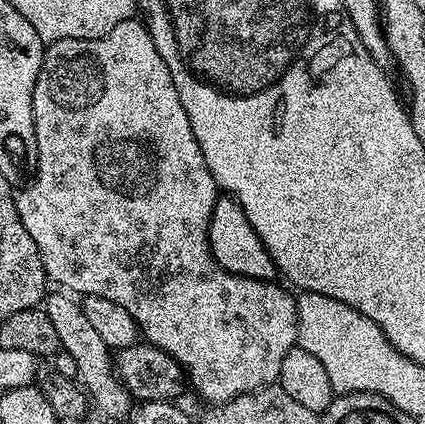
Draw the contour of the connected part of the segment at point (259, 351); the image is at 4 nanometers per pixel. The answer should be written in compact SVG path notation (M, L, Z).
M130 19L119 23L119 27L111 27L111 31L107 31L107 35L99 39L63 39L52 42L45 50L39 79L35 83L33 122L37 144L37 164L32 178L34 181L30 180L16 194L16 199L19 219L23 219L27 235L31 235L31 239L35 239L35 247L39 247L46 278L52 284L53 281L57 284L54 286L70 294L99 295L103 299L111 299L111 303L119 303L119 307L123 307L123 311L127 311L127 315L135 319L140 336L148 344L167 351L167 355L174 357L185 368L191 389L209 405L222 405L224 401L230 401L244 393L272 386L277 381L279 367L283 367L287 351L297 345L297 297L289 294L290 290L284 284L281 286L273 281L240 277L215 263L209 250L209 224L219 190L203 159L195 131L191 131L191 119L187 119L187 111L183 111L183 103L179 103L175 79L171 79L171 71L167 71L167 63L163 63L163 55L159 55L159 47L155 47L155 39L151 39L144 20Z

